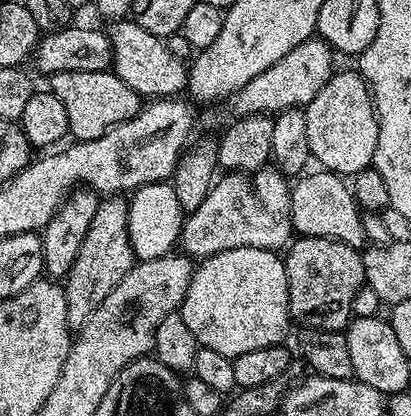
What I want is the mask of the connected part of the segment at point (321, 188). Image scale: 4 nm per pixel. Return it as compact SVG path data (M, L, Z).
M326 169L308 171L293 183L290 194L291 227L299 236L327 237L360 249L366 243L361 210L344 177Z

